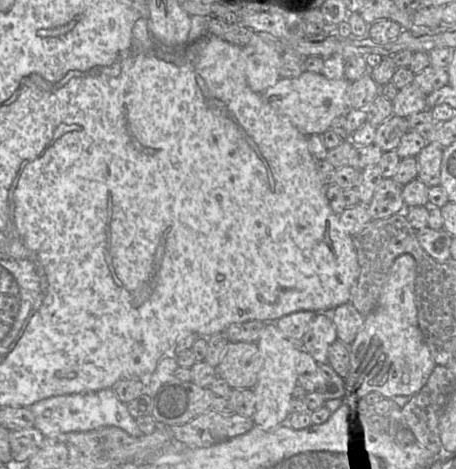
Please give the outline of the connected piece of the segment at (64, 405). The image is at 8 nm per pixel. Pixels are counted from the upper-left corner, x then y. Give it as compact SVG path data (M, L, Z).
M113 388L54 396L41 400L28 409L34 416L33 427L45 438L55 437L61 433L92 431L106 426L116 426L133 437L144 434L138 428L135 418L128 412L126 404L117 398Z

